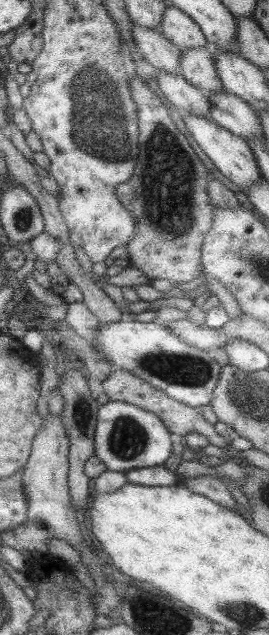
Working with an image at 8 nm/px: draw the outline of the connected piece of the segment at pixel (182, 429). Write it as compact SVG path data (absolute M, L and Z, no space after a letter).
M121 369L111 371L102 380L102 388L103 392L108 396L108 400L120 400L138 406L141 410L152 412L161 419L161 422L170 433L184 437L187 433L196 432L206 436L208 442L213 446L219 446L219 448L225 446L226 440L219 436L218 431L214 429L214 425L205 421L198 408L187 406L169 398L162 390L153 388L153 386L143 382L130 372Z

